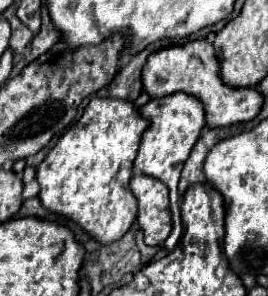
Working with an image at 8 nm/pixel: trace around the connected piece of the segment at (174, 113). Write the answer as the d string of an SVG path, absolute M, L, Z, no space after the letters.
M183 92L165 96L165 98L153 98L145 106L141 106L139 112L141 112L141 118L145 118L149 122L149 126L143 132L141 146L139 146L137 158L133 162L133 168L135 168L135 172L155 176L157 180L161 180L169 188L172 230L163 246L171 251L177 246L183 233L181 201L178 195L179 174L181 174L183 162L187 160L193 144L199 138L201 128L205 126L205 112L203 112L203 106L201 106L201 102L197 98L193 98L189 94L183 94Z

